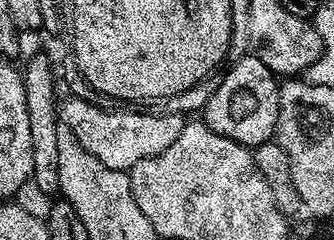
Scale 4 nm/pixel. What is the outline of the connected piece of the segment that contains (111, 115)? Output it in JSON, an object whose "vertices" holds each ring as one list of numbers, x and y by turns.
{"vertices":[[74,96,64,97,61,102,61,122,77,136,77,140,87,152,93,152,105,168,131,171,137,160,157,156,181,136,185,125,184,119,177,114,155,112,155,114,138,114,135,108,115,108,106,110,98,106,98,101,81,99]]}

